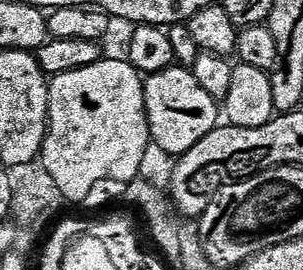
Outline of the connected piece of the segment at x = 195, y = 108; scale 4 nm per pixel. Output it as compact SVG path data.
M172 65L164 71L150 74L144 80L145 112L149 118L149 138L161 151L172 157L180 157L187 153L207 133L219 123L219 103L206 93L199 81L195 81L192 70L188 66Z

